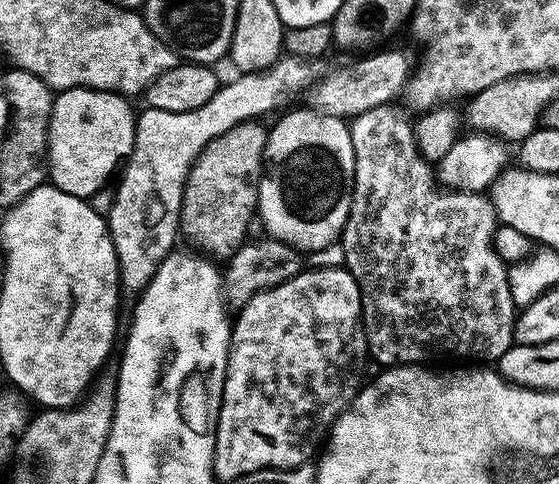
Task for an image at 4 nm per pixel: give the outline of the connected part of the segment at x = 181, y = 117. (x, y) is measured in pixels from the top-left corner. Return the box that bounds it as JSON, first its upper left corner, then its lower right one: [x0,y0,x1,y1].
[107,55,317,291]

